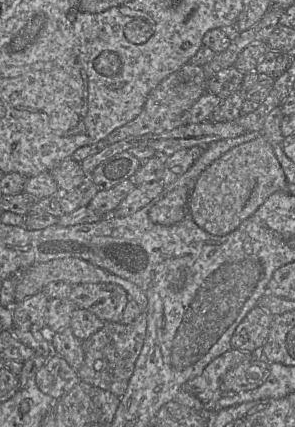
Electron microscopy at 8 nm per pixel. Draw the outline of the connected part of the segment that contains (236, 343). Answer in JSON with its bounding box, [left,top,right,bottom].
[231,307,273,352]

